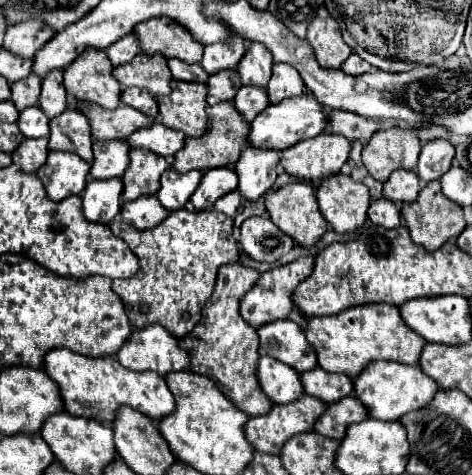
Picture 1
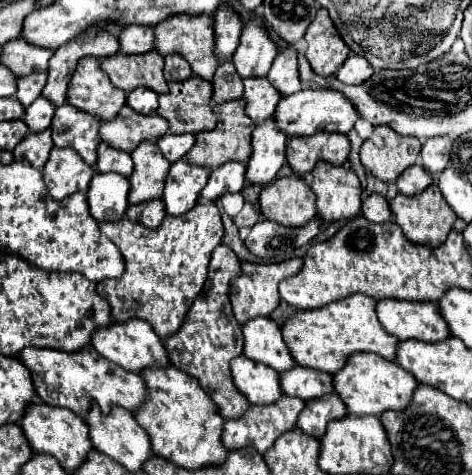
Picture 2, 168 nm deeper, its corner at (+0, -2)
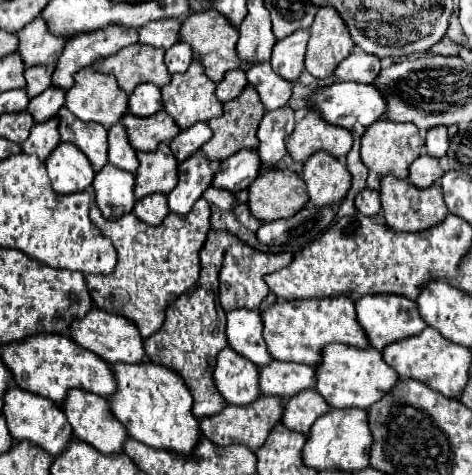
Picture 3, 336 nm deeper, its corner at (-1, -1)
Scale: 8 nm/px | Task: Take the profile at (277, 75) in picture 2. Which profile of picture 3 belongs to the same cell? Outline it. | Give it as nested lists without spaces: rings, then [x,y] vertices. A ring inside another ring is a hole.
[[[294,31],[286,39],[280,39],[272,49],[272,67],[274,71],[290,81],[296,83],[302,69],[304,69],[304,51],[308,43],[308,31]]]

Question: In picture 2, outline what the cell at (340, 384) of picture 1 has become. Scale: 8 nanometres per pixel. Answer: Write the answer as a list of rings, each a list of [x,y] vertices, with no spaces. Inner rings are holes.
[[[293,366],[279,374],[279,386],[283,394],[295,396],[301,400],[313,400],[323,394],[333,392],[333,380],[327,372],[319,372],[313,368]]]

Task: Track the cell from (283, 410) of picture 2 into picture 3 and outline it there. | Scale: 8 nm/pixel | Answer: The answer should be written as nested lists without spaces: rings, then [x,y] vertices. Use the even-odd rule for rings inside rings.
[[[262,395],[260,399],[256,399],[250,405],[228,405],[218,415],[204,417],[200,429],[202,429],[204,437],[208,437],[218,447],[228,447],[228,445],[240,443],[240,445],[250,447],[252,451],[258,451],[262,447],[262,443],[268,439],[270,429],[274,429],[274,425],[282,421],[282,415],[284,415],[284,403],[282,403],[282,399],[280,397]]]

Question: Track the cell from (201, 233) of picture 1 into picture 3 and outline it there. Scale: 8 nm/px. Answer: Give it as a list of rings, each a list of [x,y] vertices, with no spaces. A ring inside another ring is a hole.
[[[198,199],[188,215],[168,213],[162,225],[152,227],[142,223],[134,213],[128,213],[116,221],[104,219],[98,207],[92,205],[90,219],[118,251],[114,273],[86,277],[86,287],[94,299],[94,305],[130,319],[138,325],[142,337],[150,337],[160,331],[166,319],[166,307],[170,307],[178,295],[192,291],[194,283],[198,283],[198,251],[212,229],[210,215],[210,203],[206,199]]]

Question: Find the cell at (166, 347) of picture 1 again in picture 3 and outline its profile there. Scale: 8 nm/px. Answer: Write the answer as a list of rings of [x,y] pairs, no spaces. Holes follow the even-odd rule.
[[[92,309],[84,319],[74,321],[74,325],[70,327],[70,335],[80,347],[94,351],[110,365],[146,361],[146,351],[142,347],[144,339],[142,339],[142,335],[138,335],[138,327],[134,327],[134,323],[130,323],[122,315],[114,315],[114,313],[108,313],[102,309]]]

